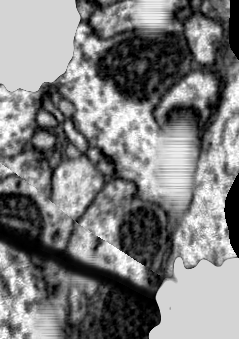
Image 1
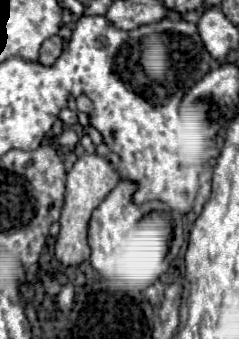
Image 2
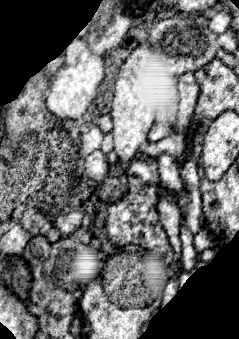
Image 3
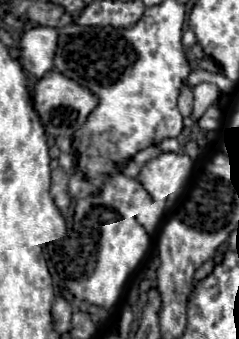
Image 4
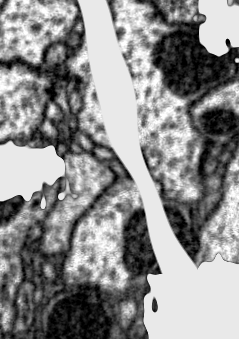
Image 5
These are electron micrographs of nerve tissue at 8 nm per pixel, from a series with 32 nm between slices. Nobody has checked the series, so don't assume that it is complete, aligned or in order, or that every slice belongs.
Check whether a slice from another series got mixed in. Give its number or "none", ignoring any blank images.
3

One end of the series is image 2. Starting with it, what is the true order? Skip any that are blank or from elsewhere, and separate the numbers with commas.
2, 1, 5, 4

